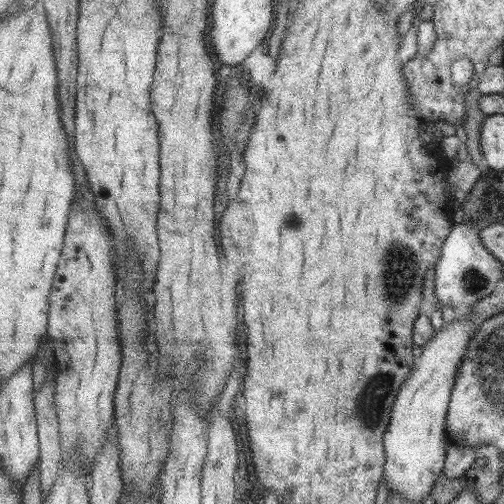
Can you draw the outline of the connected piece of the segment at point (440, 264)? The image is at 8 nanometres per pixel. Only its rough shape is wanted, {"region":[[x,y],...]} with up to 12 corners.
{"region":[[457,223],[434,266],[437,307],[468,309],[503,263]]}

